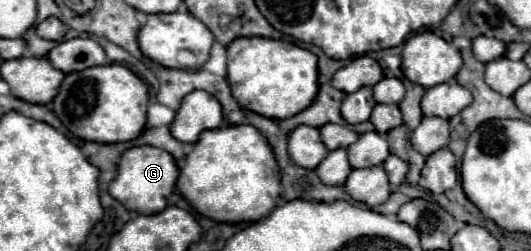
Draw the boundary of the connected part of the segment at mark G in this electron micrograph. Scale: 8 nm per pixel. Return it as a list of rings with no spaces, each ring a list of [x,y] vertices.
[[[132,146],[122,154],[118,162],[118,174],[110,182],[108,192],[130,212],[154,214],[162,212],[162,208],[168,206],[168,196],[174,192],[176,178],[178,178],[178,166],[172,154],[154,146]]]

